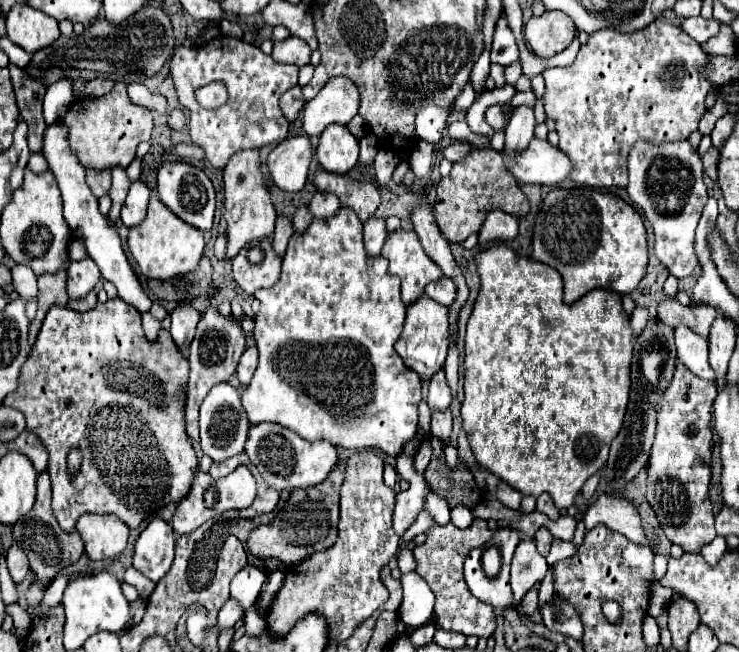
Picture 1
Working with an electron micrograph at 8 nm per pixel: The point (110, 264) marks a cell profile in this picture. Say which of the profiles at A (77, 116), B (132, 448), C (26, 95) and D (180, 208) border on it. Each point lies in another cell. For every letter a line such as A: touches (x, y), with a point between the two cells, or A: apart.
A: touches (71, 146)
B: touches (129, 304)
C: touches (42, 139)
D: apart

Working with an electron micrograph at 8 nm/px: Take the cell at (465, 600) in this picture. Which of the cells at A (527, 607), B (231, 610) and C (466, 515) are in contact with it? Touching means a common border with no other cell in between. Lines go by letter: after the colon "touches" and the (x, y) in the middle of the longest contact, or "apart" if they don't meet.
A: apart
B: apart
C: touches (462, 527)

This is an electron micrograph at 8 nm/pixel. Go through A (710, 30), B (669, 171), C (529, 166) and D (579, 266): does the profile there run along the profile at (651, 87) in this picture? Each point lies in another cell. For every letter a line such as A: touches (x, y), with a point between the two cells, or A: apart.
A: touches (689, 35)
B: touches (651, 142)
C: touches (569, 159)
D: touches (591, 187)

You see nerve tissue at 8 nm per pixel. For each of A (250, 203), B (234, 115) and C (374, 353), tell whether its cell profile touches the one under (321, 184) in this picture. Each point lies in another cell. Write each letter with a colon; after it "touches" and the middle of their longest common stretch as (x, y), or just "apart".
A: apart
B: apart
C: touches (354, 211)

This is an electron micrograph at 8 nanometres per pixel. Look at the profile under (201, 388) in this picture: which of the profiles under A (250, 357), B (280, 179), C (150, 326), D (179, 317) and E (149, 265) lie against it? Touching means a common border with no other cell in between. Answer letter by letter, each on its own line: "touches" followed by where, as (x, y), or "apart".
A: touches (239, 359)
B: apart
C: apart
D: touches (195, 329)
E: apart

